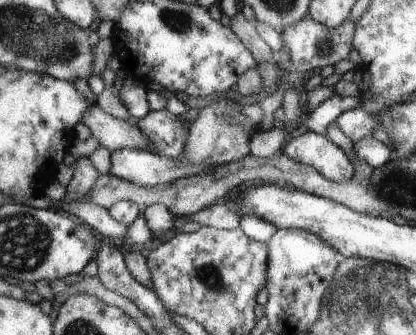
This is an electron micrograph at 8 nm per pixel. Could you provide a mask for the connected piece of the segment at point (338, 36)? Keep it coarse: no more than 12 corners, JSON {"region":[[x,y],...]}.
{"region":[[301,18],[275,56],[290,73],[337,64],[354,50],[357,20],[329,28]]}

